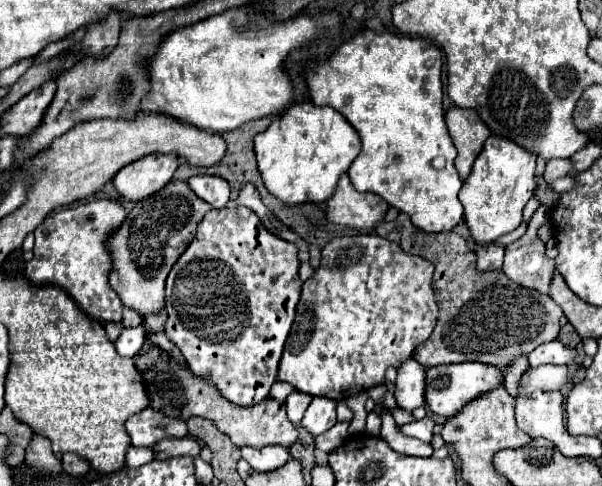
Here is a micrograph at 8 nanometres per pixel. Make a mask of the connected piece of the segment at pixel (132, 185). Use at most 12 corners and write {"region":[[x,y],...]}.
{"region":[[175,152],[147,154],[115,174],[123,200],[137,202],[173,178]]}

